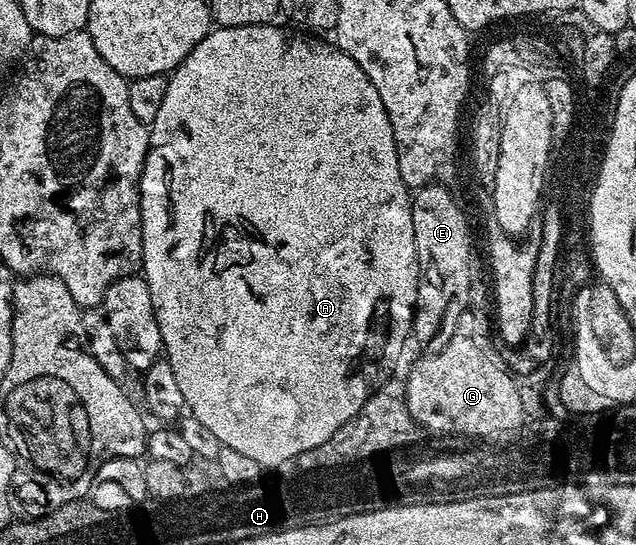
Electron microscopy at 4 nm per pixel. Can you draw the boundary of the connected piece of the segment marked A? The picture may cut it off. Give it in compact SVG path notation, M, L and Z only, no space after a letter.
M278 23L268 25L249 25L248 27L214 27L210 34L190 54L175 67L168 77L168 91L160 103L160 111L150 126L150 150L144 163L144 171L140 179L140 211L142 212L142 268L141 276L148 283L148 291L152 291L152 307L156 307L156 323L160 323L160 335L165 360L170 362L172 371L176 374L176 383L184 395L184 403L189 416L196 418L212 435L216 435L219 443L232 447L232 451L240 451L240 455L248 455L248 459L256 459L263 470L270 471L277 465L297 462L304 451L312 451L324 443L344 423L348 423L364 407L364 403L374 390L391 376L394 364L402 353L402 348L412 337L414 328L414 304L418 294L418 256L416 255L416 239L412 231L412 200L411 190L406 188L404 179L400 179L400 163L396 155L396 143L392 135L392 123L388 119L388 111L384 111L384 103L380 103L380 95L376 87L364 75L364 71L337 44L326 41L309 41L306 37L293 37L285 33Z

